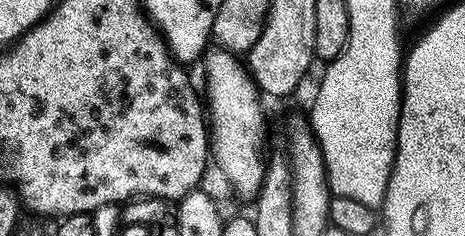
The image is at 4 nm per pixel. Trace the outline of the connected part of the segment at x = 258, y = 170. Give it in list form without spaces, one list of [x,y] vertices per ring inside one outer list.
[[[212,48],[205,53],[205,62],[211,159],[240,197],[255,199],[260,192],[266,167],[265,159],[262,158],[264,110],[260,92],[247,67],[235,53],[223,48]]]

